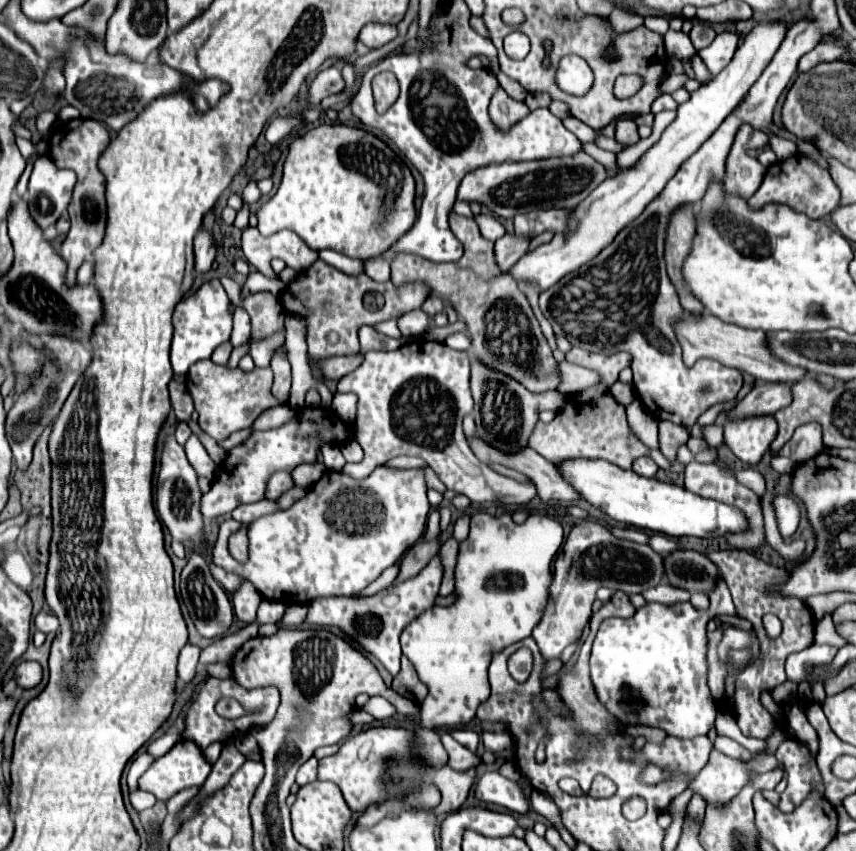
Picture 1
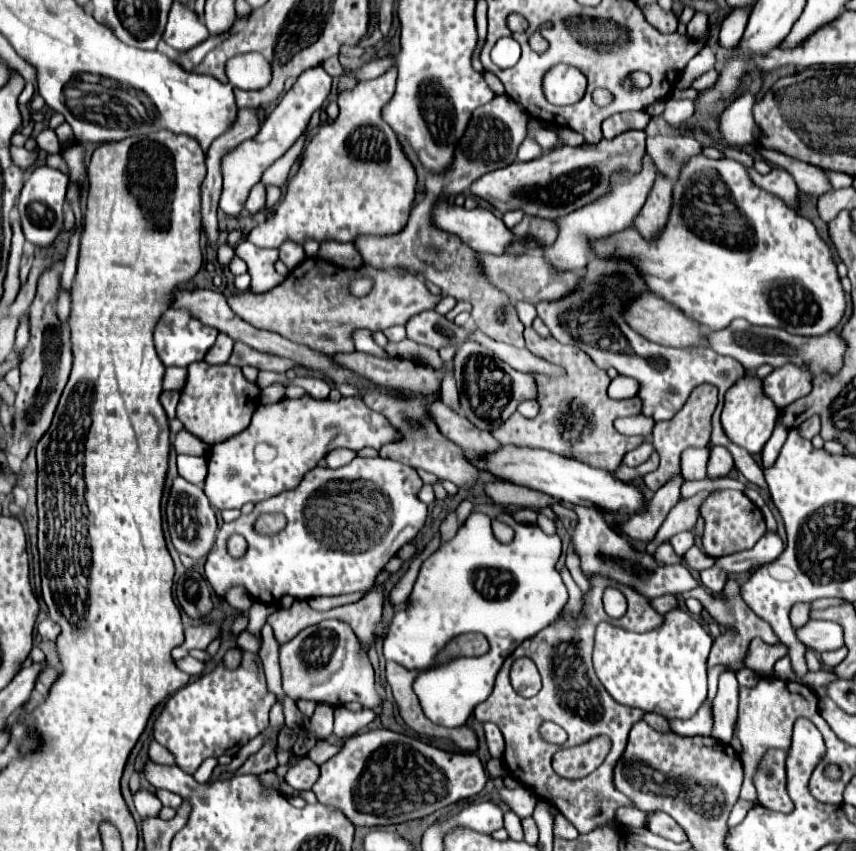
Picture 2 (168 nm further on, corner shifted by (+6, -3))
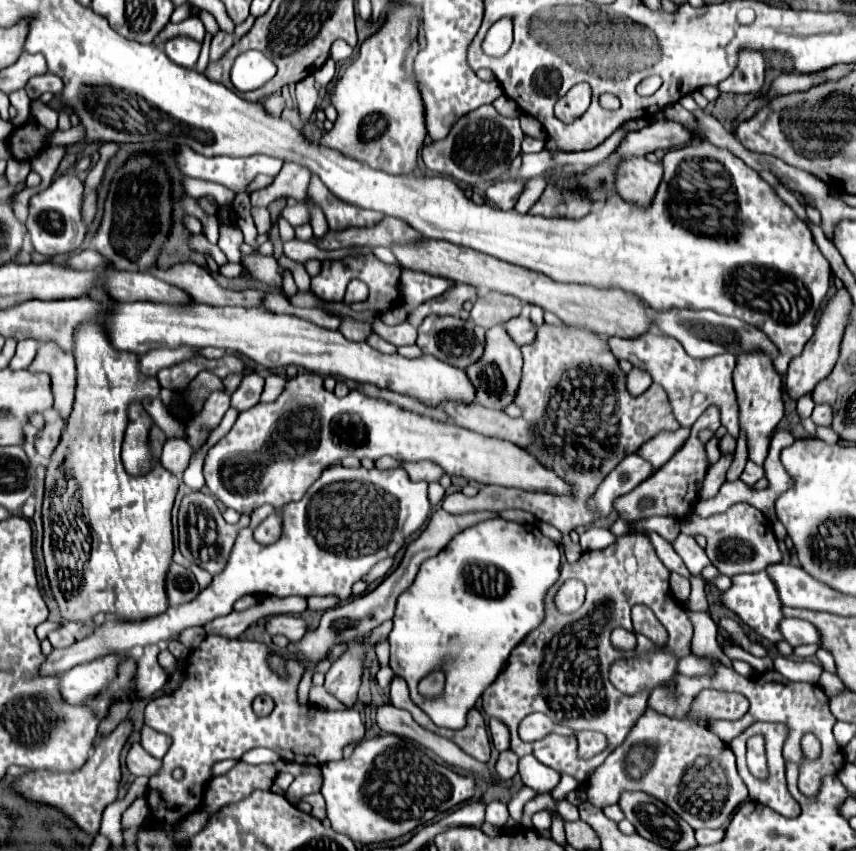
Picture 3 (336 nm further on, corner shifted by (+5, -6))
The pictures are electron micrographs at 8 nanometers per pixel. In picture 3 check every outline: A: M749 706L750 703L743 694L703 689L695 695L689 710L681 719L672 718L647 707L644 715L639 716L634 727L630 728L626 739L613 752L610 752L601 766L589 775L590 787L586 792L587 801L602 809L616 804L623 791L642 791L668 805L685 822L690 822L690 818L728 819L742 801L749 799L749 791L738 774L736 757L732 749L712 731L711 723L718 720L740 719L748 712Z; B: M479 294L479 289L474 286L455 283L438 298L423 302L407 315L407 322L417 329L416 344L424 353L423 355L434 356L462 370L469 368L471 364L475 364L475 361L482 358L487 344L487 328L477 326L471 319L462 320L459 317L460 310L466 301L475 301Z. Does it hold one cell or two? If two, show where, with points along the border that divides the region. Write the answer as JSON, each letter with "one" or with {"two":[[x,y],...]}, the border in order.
{"A":"one","B":{"two":[[458,315],[428,315],[418,325],[417,329]]}}

